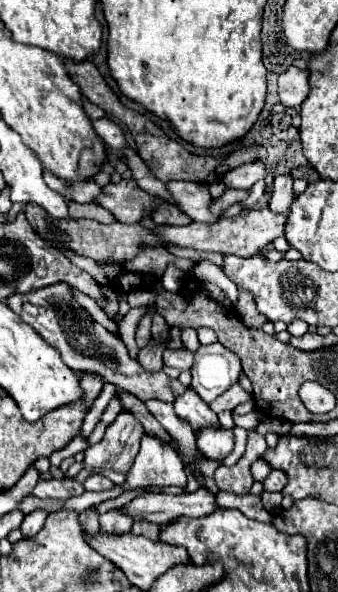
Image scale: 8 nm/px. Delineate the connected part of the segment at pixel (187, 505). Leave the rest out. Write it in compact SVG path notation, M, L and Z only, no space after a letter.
M200 487L194 493L144 493L132 499L128 505L120 507L132 519L148 519L156 525L170 523L178 517L204 517L216 509L214 495Z

